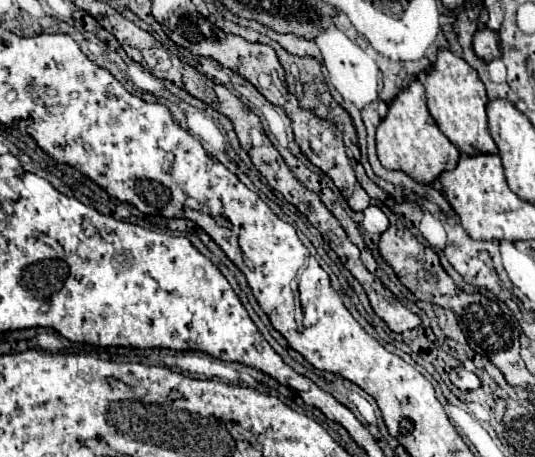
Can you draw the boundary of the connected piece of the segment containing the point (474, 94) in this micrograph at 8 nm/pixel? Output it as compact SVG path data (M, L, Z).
M440 50L438 60L424 82L424 88L426 88L428 110L430 110L432 118L436 120L436 124L444 132L444 136L462 154L466 154L466 156L498 154L498 148L488 132L486 90L474 68L470 68L462 58L454 56L450 50Z

